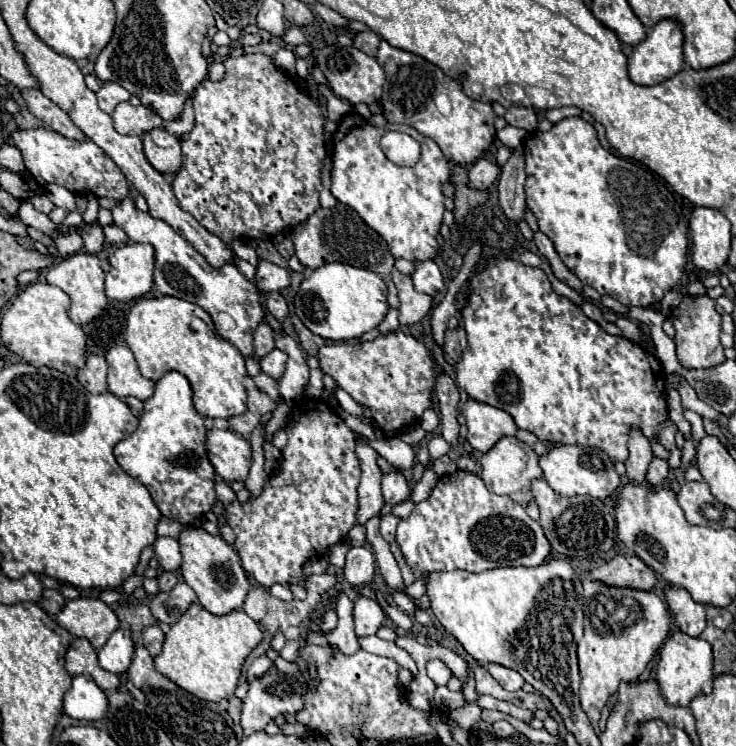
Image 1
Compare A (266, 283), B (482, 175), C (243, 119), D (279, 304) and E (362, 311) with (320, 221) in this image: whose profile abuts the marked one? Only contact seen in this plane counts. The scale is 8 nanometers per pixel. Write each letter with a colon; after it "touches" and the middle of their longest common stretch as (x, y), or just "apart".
A: apart
B: apart
C: touches (304, 220)
D: apart
E: touches (349, 264)

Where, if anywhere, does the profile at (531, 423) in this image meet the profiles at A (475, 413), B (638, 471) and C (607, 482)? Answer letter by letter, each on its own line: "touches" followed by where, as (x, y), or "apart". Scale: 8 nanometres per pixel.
A: touches (497, 408)
B: touches (628, 439)
C: touches (587, 445)

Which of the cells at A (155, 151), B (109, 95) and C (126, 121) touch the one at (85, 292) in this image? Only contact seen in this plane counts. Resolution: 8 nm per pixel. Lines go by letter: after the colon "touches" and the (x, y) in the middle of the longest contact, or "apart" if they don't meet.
A: apart
B: apart
C: apart

